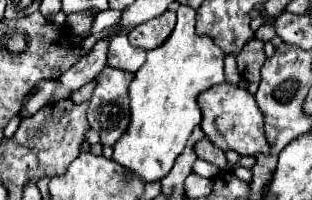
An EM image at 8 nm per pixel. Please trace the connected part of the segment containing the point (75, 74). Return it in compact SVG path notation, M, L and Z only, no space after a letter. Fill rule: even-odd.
M110 37L96 41L94 49L60 77L60 87L54 95L54 101L68 99L72 91L80 89L82 85L92 81L104 67L108 67L108 43L110 43Z

